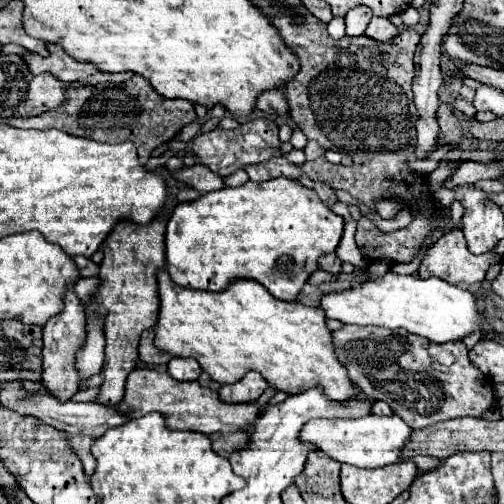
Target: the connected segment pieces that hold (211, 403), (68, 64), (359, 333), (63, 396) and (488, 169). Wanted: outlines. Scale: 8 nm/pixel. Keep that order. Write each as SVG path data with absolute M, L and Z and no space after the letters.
M136 368L128 374L124 398L114 408L116 412L128 418L140 418L148 412L160 412L166 418L166 426L170 430L190 430L190 432L202 432L202 434L214 434L214 432L228 434L236 430L248 432L250 424L260 414L260 408L254 402L226 404L218 398L218 392L210 388L202 388L198 382L178 382L170 374L160 374L148 368Z
M48 44L48 56L38 56L34 52L22 54L24 62L28 64L32 74L40 74L40 72L50 72L52 76L60 78L62 82L80 82L84 86L96 86L100 82L126 82L132 78L132 72L122 72L122 74L106 74L96 70L96 66L92 66L90 62L80 62L74 60L72 56L68 56L60 46L56 44Z
M342 326L334 334L336 356L346 364L348 374L354 384L358 384L364 394L372 400L384 400L390 408L412 428L432 426L442 420L462 418L462 416L482 416L490 406L494 406L494 384L468 360L468 348L464 342L434 344L428 338L410 334L408 330L388 330L378 326Z
M74 290L66 292L64 298L64 312L50 318L44 326L44 348L42 348L42 384L54 398L60 398L60 402L68 402L78 390L78 372L74 368L74 356L78 348L84 342L86 336L86 320L84 320L84 308L80 300L76 298Z
M464 162L444 182L444 188L456 188L456 186L462 186L462 184L474 184L474 182L478 182L482 178L500 178L500 176L502 176L502 166L498 162L490 162L490 164Z

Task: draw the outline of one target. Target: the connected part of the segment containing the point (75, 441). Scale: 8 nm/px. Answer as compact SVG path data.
M72 436L70 438L70 446L72 446L74 454L80 456L82 464L84 464L84 472L86 472L88 478L90 478L90 474L96 468L96 460L94 460L94 456L90 452L90 446L92 444L94 444L94 438L90 438L90 436Z

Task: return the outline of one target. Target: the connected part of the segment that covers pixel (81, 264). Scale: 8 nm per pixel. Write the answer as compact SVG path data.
M74 258L82 276L98 276L98 266L88 258Z

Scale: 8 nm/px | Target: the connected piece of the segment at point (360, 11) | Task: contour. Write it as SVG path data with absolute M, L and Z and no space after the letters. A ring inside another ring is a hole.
M356 6L356 8L348 10L348 14L344 16L346 34L348 36L364 36L370 18L372 18L372 10L368 6Z

